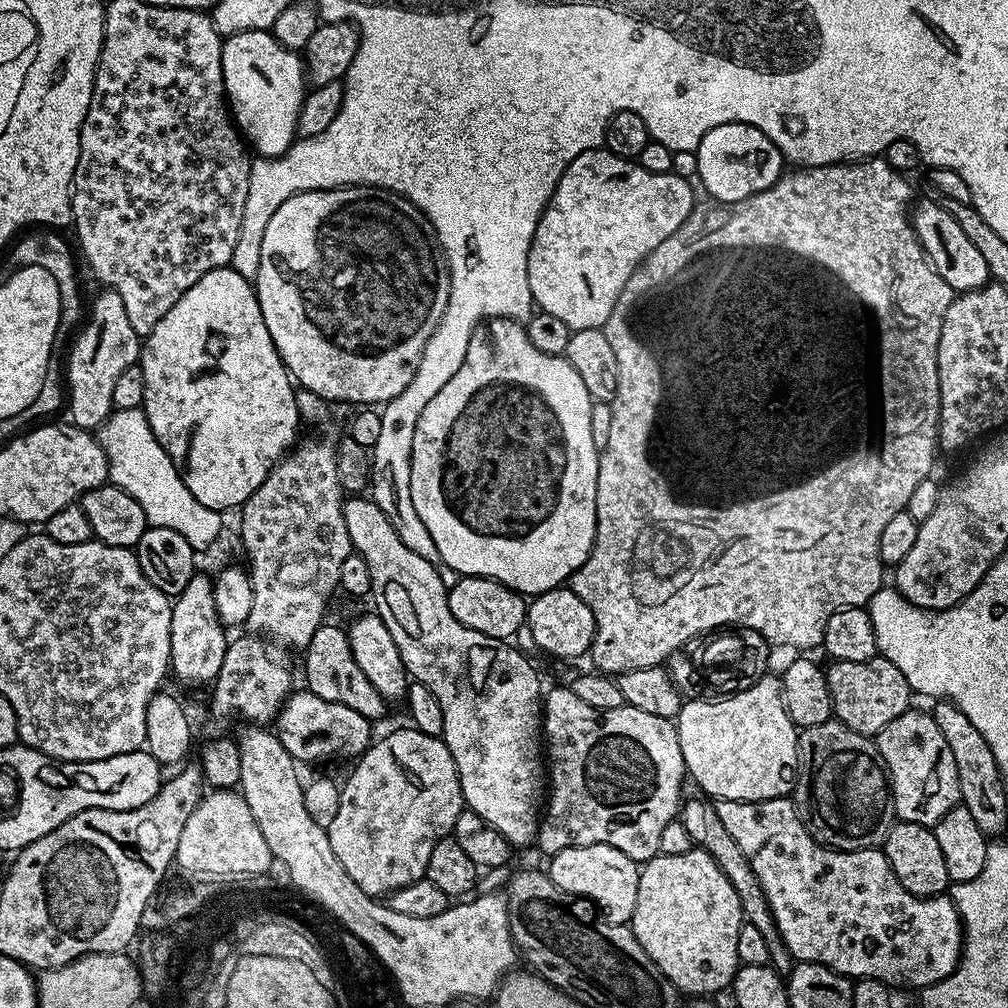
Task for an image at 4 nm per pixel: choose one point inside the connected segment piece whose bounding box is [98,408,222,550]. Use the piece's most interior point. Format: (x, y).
(137, 463)

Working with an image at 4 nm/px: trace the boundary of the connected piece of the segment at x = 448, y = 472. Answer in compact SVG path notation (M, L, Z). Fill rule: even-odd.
M493 318L478 325L466 346L466 358L462 358L462 366L454 378L450 378L450 382L446 382L446 386L442 386L442 390L430 398L430 403L426 405L426 410L422 410L414 426L410 498L414 510L418 510L418 518L422 518L426 530L430 530L430 538L434 538L434 546L438 546L438 554L443 563L449 564L460 576L485 576L528 598L561 587L572 573L580 569L596 537L596 483L600 452L590 435L590 410L593 403L592 395L586 390L582 378L578 378L578 370L574 370L574 366L570 366L563 355L538 350L530 342L523 323Z

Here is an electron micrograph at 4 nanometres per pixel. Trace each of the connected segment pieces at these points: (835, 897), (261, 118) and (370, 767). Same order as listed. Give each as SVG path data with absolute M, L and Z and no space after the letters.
M779 796L773 800L716 800L715 806L718 810L718 818L722 818L723 824L726 825L726 831L733 836L734 842L738 842L742 854L746 854L746 858L762 886L764 897L770 906L780 937L784 939L788 953L797 961L825 964L828 968L832 968L835 972L840 972L849 978L881 980L882 983L889 986L909 984L910 987L916 988L915 990L923 990L930 984L945 980L956 969L964 947L964 929L956 909L956 903L952 900L951 895L941 894L921 898L910 894L910 890L906 890L906 886L902 886L902 882L894 874L890 862L885 858L880 848L860 848L856 852L841 852L834 848L825 848L808 833L806 826L800 821L800 814L791 799Z
M271 31L236 32L223 41L222 78L224 95L240 135L257 148L261 157L282 156L297 139L296 123L306 95L306 65L300 52L291 52L274 39Z
M405 726L405 728L398 729L397 732L386 733L379 740L380 737L369 744L368 749L355 761L356 769L349 774L348 781L343 781L340 801L338 802L338 818L334 818L334 822L330 822L330 826L327 828L330 846L334 846L334 854L338 854L338 862L342 862L346 874L350 874L350 878L354 878L354 882L358 882L358 886L362 888L364 893L373 898L387 897L397 888L405 888L407 884L425 879L424 871L426 870L426 862L430 862L430 850L434 850L437 842L455 829L458 814L465 811L466 808L460 785L460 775L454 766L454 758L441 737L422 734L417 728Z

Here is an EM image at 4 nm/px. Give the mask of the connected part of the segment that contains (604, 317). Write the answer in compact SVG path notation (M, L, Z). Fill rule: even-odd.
M603 146L578 154L578 158L574 158L574 162L570 162L570 166L566 166L566 170L562 174L550 202L545 206L544 212L540 216L538 226L534 230L534 238L528 255L528 281L530 282L535 307L541 312L554 315L571 330L603 328L605 322L610 318L610 310L616 305L618 294L622 294L630 274L634 274L637 266L643 264L644 259L658 246L662 246L662 242L666 242L666 238L670 238L670 234L674 234L678 230L678 226L682 226L682 222L686 222L686 218L694 207L690 185L692 184L687 179L676 176L673 171L666 174L650 174L650 170L643 168L636 160L622 158L618 154L609 152Z

